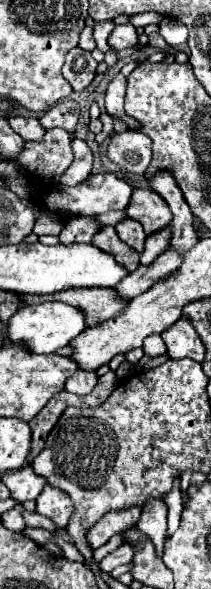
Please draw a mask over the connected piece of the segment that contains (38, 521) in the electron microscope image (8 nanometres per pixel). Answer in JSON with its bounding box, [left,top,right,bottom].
[22,511,56,531]

